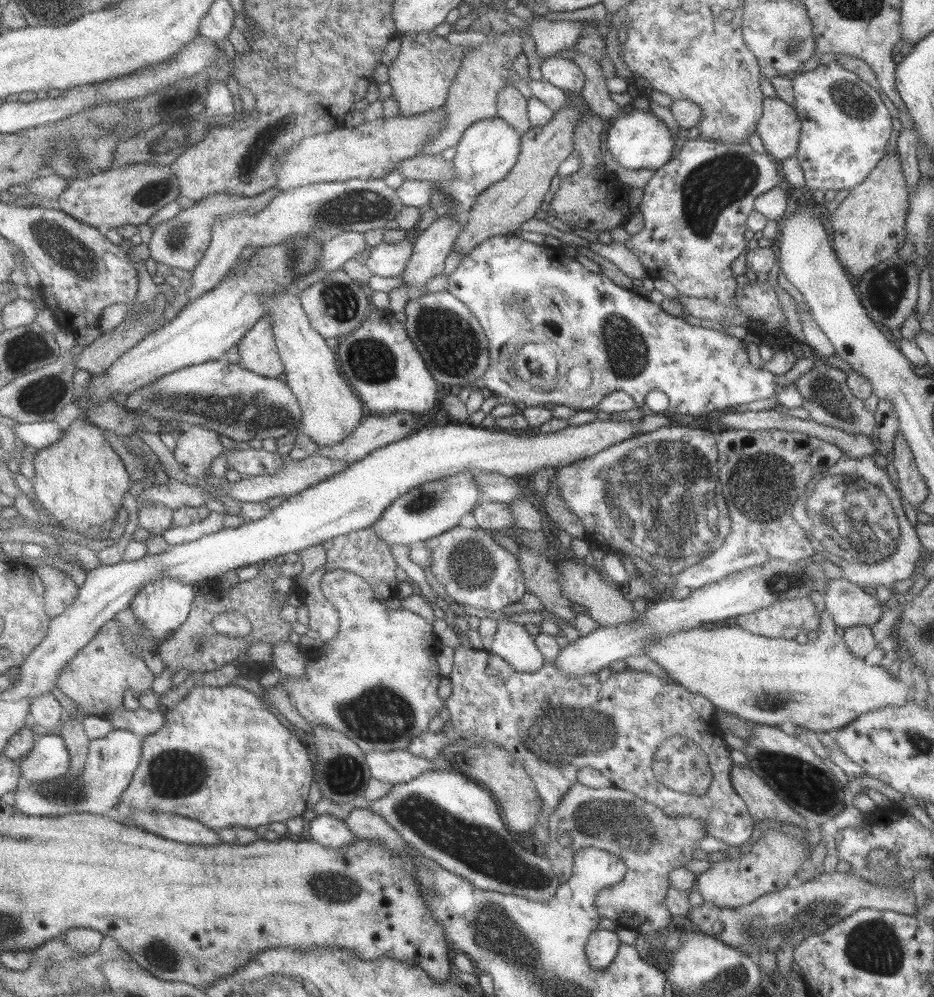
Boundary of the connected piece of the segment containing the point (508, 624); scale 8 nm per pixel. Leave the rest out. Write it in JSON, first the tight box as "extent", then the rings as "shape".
{"extent":[488,619,545,673],"shape":[[[506,619],[498,620],[488,652],[500,656],[516,671],[522,673],[535,672],[545,663],[524,626]]]}

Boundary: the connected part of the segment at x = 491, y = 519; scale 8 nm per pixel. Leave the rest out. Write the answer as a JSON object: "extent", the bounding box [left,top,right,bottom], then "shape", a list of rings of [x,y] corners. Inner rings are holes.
{"extent":[471,500,513,533],"shape":[[[479,500],[471,514],[477,529],[501,533],[513,529],[513,518],[507,504]]]}

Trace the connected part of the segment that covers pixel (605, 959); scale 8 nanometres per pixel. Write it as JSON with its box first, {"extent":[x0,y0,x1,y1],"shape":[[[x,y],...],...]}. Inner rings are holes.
{"extent":[584,928,619,970],"shape":[[[603,928],[593,929],[584,946],[587,962],[593,968],[603,970],[617,954],[619,943],[615,931]]]}

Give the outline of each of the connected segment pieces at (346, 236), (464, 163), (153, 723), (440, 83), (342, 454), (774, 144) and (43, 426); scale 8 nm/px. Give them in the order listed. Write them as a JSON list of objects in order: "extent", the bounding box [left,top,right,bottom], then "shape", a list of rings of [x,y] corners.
[{"extent":[318,231,370,271],"shape":[[[345,231],[324,243],[324,256],[318,270],[337,271],[355,256],[366,256],[370,250],[366,234],[361,231]]]},{"extent":[425,116,520,224],"shape":[[[495,116],[470,124],[455,146],[454,157],[451,160],[453,176],[445,181],[434,182],[425,208],[433,209],[437,217],[452,214],[458,223],[465,224],[476,196],[495,181],[501,180],[515,165],[519,155],[519,144],[520,136],[505,119]]]},{"extent":[106,706,166,738],"shape":[[[139,706],[134,710],[121,708],[107,712],[106,718],[115,729],[125,729],[145,738],[162,729],[166,723],[166,715],[162,711],[153,712],[148,708]]]},{"extent":[388,32,471,116],"shape":[[[432,32],[405,34],[400,37],[402,47],[389,66],[388,84],[392,87],[393,98],[397,98],[401,106],[401,115],[411,116],[439,109],[441,105],[446,104],[447,94],[457,77],[463,56],[471,48],[448,44],[443,37]]]},{"extent":[315,412,419,464],"shape":[[[412,412],[371,413],[345,441],[333,446],[315,446],[317,453],[350,464],[363,460],[374,450],[403,440],[417,424],[419,416]]]},{"extent":[754,97,800,163],"shape":[[[775,97],[762,100],[762,113],[756,122],[756,129],[754,131],[758,134],[767,155],[778,163],[791,158],[791,156],[796,156],[800,122],[796,110],[781,99]]]},{"extent":[13,421,65,449],"shape":[[[55,421],[17,423],[13,428],[14,436],[24,444],[30,444],[37,449],[44,449],[60,441],[65,428]]]}]

